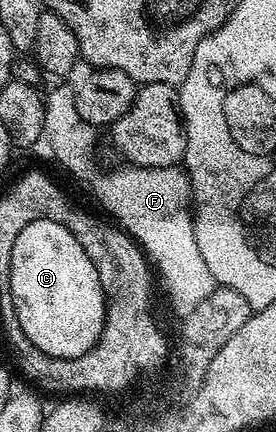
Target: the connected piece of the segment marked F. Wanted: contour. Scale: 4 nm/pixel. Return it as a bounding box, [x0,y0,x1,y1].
[91,166,217,313]

